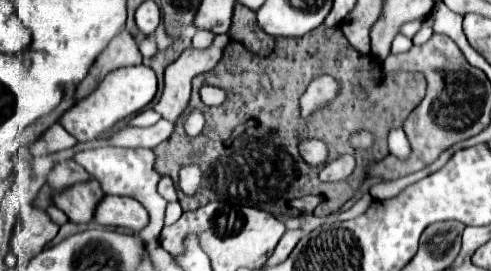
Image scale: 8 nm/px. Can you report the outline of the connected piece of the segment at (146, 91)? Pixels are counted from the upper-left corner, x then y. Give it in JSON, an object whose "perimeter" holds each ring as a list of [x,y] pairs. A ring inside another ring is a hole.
{"perimeter":[[[140,64],[140,66],[128,66],[128,68],[118,68],[112,70],[98,86],[94,92],[90,92],[86,98],[78,100],[72,108],[68,108],[60,116],[60,124],[70,132],[78,142],[88,142],[96,140],[104,130],[112,128],[118,120],[124,120],[126,116],[132,116],[140,112],[146,104],[152,102],[156,94],[156,74],[152,68]]]}

